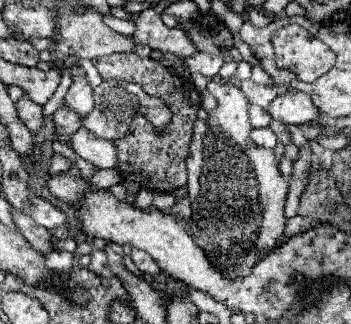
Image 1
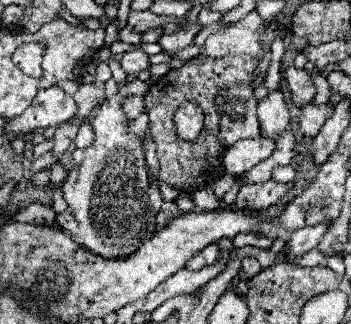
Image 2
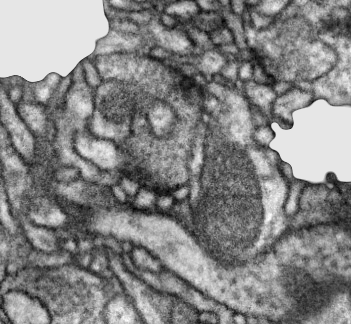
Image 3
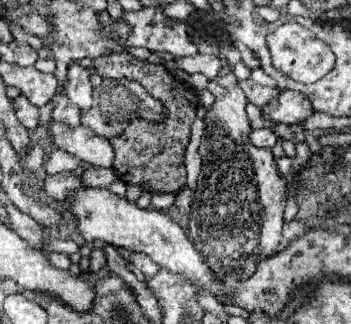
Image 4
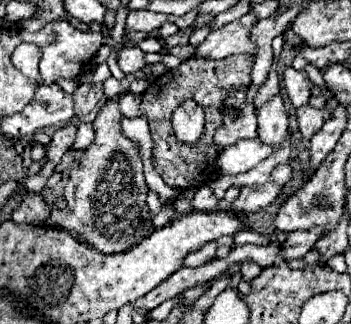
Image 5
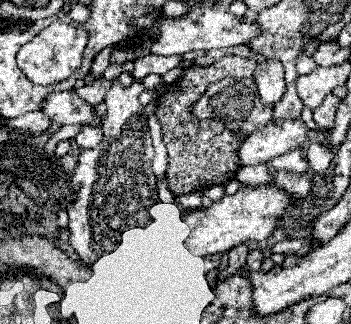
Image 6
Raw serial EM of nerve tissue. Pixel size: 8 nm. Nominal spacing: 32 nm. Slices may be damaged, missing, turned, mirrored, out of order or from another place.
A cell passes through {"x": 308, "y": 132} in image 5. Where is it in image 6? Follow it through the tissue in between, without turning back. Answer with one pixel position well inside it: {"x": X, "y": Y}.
{"x": 324, "y": 115}

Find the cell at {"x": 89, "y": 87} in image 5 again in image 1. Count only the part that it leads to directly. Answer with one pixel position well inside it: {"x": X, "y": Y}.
{"x": 259, "y": 95}

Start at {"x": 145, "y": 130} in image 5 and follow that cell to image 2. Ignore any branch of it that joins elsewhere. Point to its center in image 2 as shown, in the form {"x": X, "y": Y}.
{"x": 139, "y": 126}

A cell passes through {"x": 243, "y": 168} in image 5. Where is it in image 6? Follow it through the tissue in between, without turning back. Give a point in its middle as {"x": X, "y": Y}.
{"x": 287, "y": 135}

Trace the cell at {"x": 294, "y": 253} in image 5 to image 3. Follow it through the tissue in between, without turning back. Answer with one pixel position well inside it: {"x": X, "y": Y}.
{"x": 40, "y": 239}

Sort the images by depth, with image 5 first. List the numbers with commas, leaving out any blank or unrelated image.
5, 2, 3, 1, 4, 6

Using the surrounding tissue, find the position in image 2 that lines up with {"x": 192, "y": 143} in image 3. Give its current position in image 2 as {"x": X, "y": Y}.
{"x": 158, "y": 143}

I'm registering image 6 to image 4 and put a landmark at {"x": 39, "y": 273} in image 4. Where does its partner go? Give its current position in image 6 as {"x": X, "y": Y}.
{"x": 311, "y": 273}

